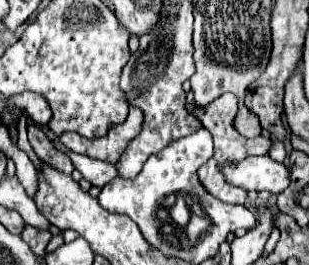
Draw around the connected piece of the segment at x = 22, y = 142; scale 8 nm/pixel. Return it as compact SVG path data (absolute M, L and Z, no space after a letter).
M22 114L17 126L18 129L17 145L22 151L24 151L28 155L30 160L33 162L37 173L39 173L41 161L39 160L34 150L31 148L31 145L29 144L27 137L27 122L28 118L26 114Z

